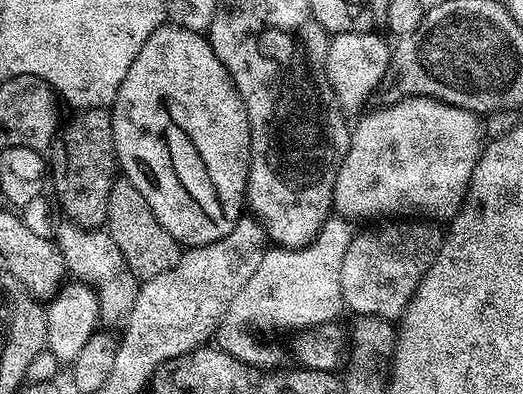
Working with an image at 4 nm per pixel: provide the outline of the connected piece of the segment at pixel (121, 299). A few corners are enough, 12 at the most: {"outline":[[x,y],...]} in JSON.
{"outline":[[61,220],[54,240],[73,278],[91,285],[100,321],[128,320],[141,282],[103,228]]}

